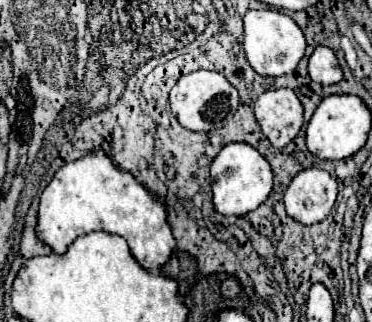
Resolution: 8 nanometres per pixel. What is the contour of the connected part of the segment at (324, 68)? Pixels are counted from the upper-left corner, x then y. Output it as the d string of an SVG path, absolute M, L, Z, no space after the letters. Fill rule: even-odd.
M324 45L316 47L314 53L310 55L308 71L310 71L312 81L316 81L320 85L334 85L342 79L342 67L338 63L336 53Z

